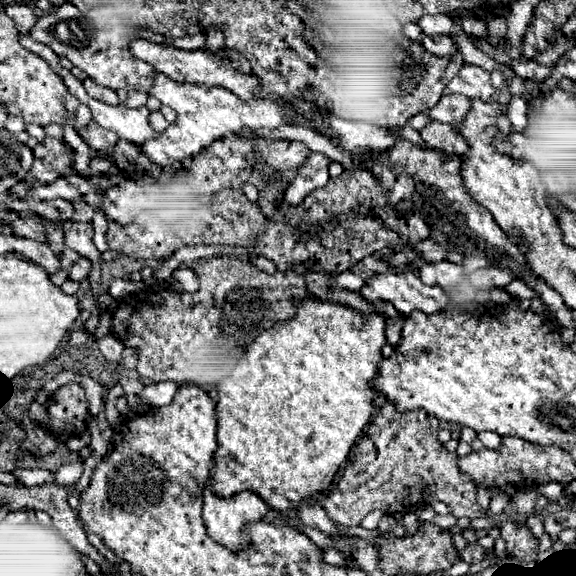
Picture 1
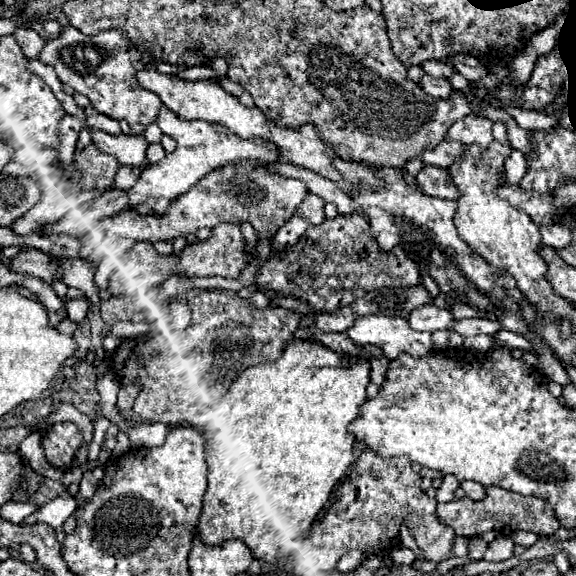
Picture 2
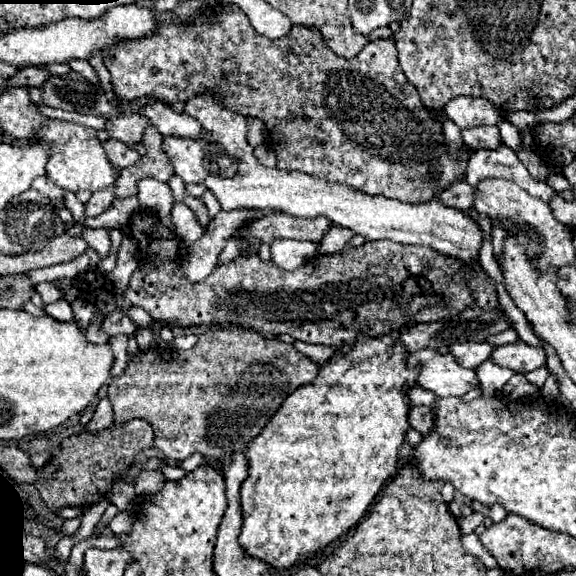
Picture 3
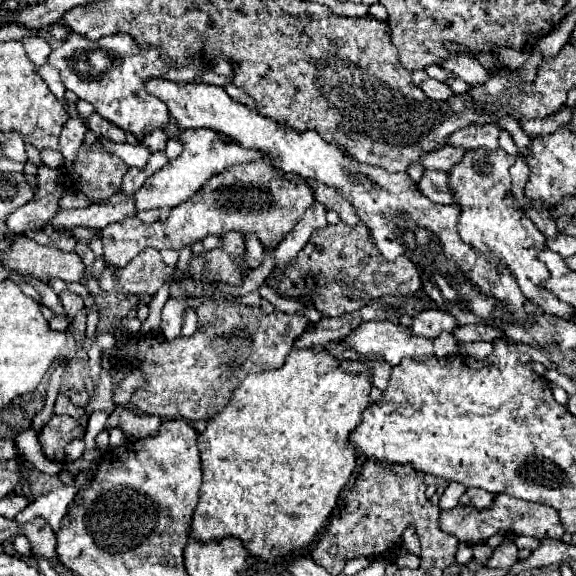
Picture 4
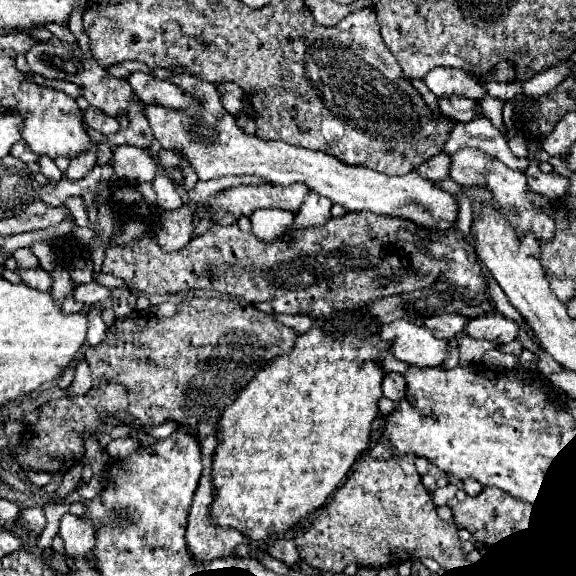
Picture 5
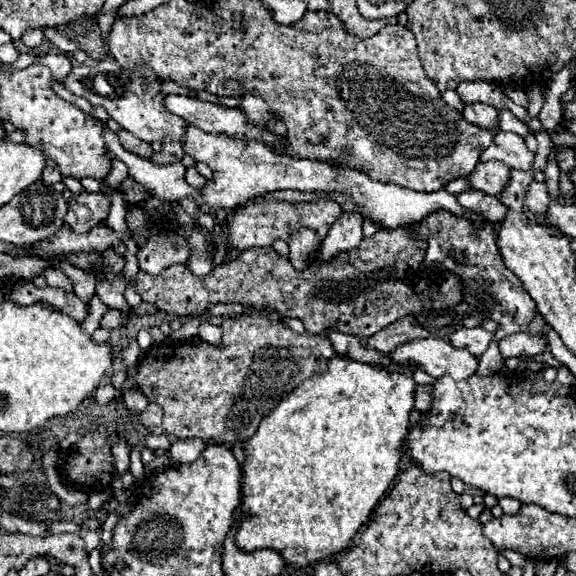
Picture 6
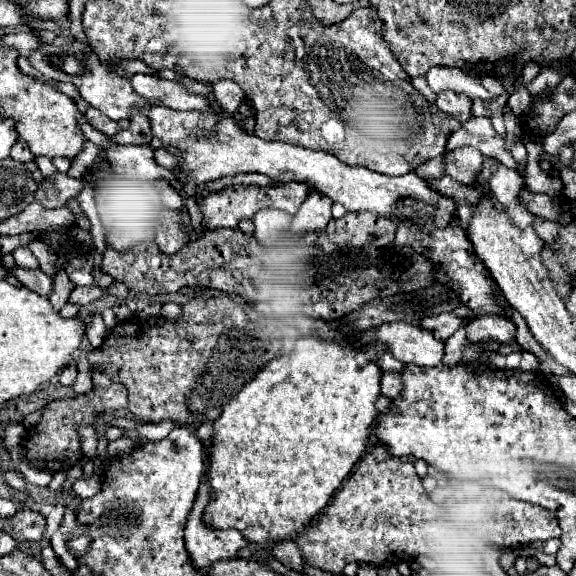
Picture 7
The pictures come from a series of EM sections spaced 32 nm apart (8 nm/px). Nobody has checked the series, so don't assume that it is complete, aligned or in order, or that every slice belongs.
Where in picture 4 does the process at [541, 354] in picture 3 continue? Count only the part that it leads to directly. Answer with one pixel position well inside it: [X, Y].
[474, 333]

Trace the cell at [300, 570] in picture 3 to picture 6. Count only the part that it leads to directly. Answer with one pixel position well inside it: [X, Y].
[328, 572]

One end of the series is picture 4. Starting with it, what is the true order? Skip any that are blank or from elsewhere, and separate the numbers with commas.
4, 2, 1, 6, 7, 5, 3

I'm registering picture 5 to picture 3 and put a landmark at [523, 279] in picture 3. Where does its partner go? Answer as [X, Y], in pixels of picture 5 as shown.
[501, 251]

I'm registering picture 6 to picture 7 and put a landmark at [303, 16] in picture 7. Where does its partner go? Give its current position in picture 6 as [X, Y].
[332, 33]

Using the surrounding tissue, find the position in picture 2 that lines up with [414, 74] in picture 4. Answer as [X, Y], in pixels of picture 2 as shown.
[410, 68]

